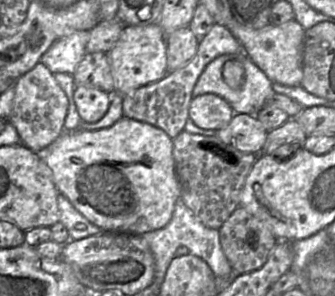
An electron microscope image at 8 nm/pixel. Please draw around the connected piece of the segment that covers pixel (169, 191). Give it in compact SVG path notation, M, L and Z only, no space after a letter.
M122 116L115 124L99 130L72 130L64 131L51 144L37 153L51 169L55 186L59 193L63 194L71 204L86 219L100 227L104 232L119 232L141 235L145 232L161 229L171 220L175 205L181 198L180 184L176 175L175 161L173 157L173 139L162 129L149 123Z

